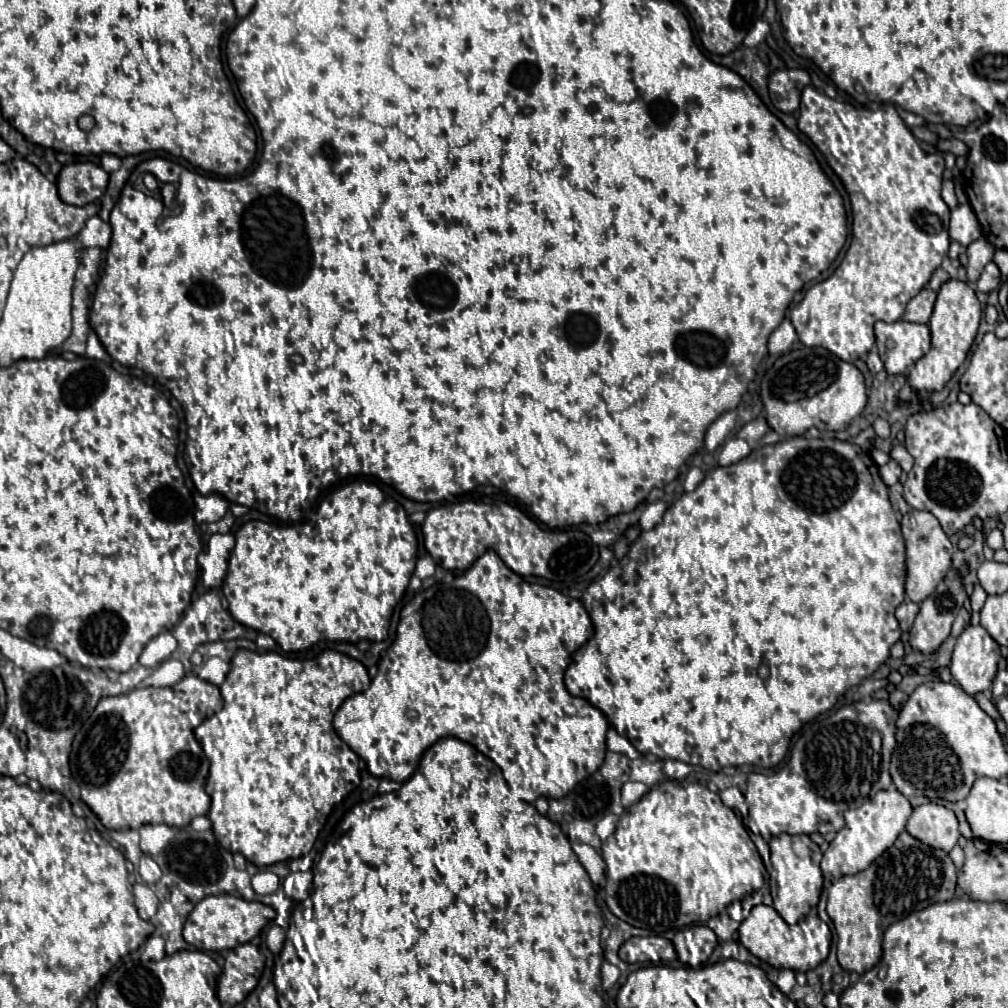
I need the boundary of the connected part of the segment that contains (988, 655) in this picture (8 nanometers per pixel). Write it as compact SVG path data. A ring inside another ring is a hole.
M968 626L956 642L950 674L970 696L992 686L996 666L1000 660L1000 646L982 626Z

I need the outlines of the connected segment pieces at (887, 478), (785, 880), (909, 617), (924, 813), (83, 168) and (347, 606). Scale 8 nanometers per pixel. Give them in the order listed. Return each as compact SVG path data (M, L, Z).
M890 460L888 464L884 464L880 468L880 476L882 476L882 480L884 480L886 486L894 486L898 482L900 474L902 474L902 470L900 470L900 466L894 460Z
M780 834L770 842L770 856L773 870L770 872L769 886L773 898L773 907L788 924L798 920L818 904L820 890L823 888L820 862L823 858L820 847L806 835L790 836Z
M904 600L904 602L898 606L896 618L898 618L898 624L900 624L900 630L902 630L902 632L908 632L908 630L910 630L916 614L918 614L918 604L914 604L912 600Z
M924 804L914 808L906 824L906 830L910 836L918 838L920 842L926 842L928 846L946 852L950 852L960 838L958 820L954 812L940 804Z
M90 162L64 166L58 176L58 194L66 204L84 206L98 200L108 186L108 172Z
M350 482L350 484L344 484L336 490L332 490L320 502L316 514L308 522L278 526L278 524L268 524L262 520L252 520L252 522L246 522L234 534L234 538L236 538L236 544L234 544L234 550L230 552L228 570L226 570L226 578L222 584L222 592L228 600L228 610L230 610L232 618L236 622L240 622L242 626L248 626L256 632L272 636L284 652L302 652L320 640L330 640L330 642L332 640L340 640L340 642L356 642L356 640L380 642L380 640L384 640L388 634L390 616L394 612L394 606L400 602L400 598L410 582L410 576L414 572L414 566L416 566L416 534L408 520L408 514L404 512L404 508L400 504L396 504L392 498L388 498L376 484L366 484L366 482Z

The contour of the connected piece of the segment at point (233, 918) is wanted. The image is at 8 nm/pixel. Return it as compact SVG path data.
M218 894L218 896L206 896L200 900L194 910L190 912L186 924L184 924L184 940L192 944L198 950L232 950L238 948L240 944L250 942L254 936L262 932L266 924L270 924L276 918L274 908L260 904L260 902L250 902L244 898L238 898L234 894Z

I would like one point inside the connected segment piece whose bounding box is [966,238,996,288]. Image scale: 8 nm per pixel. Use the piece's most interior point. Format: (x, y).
(979, 253)

